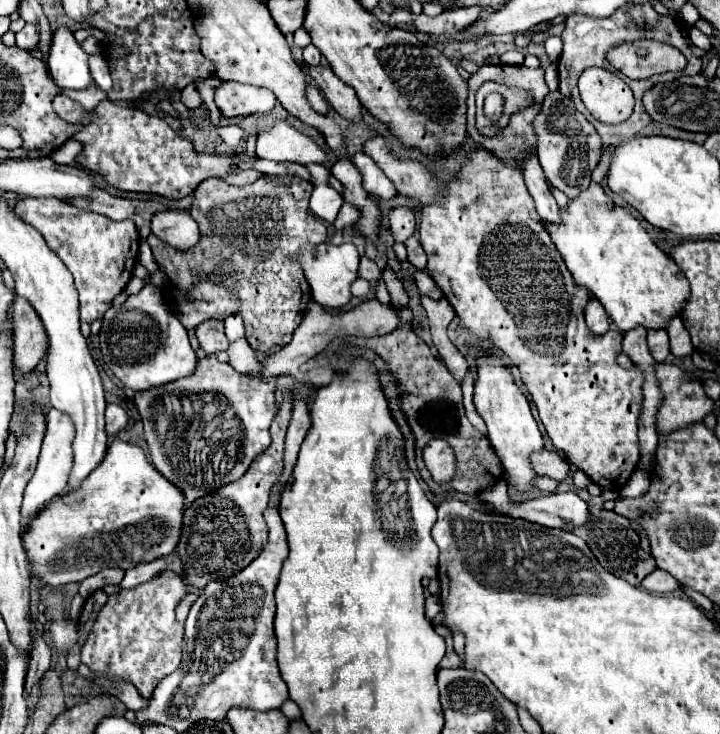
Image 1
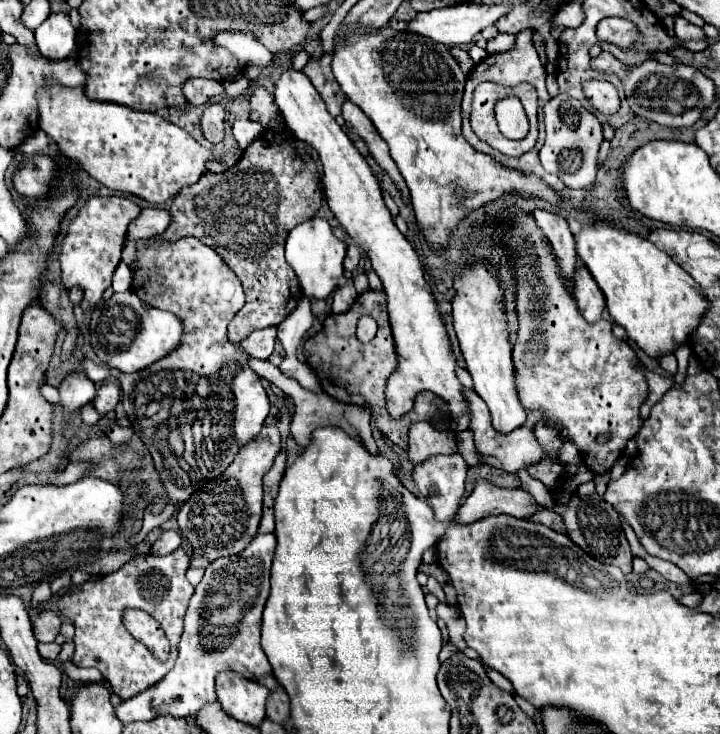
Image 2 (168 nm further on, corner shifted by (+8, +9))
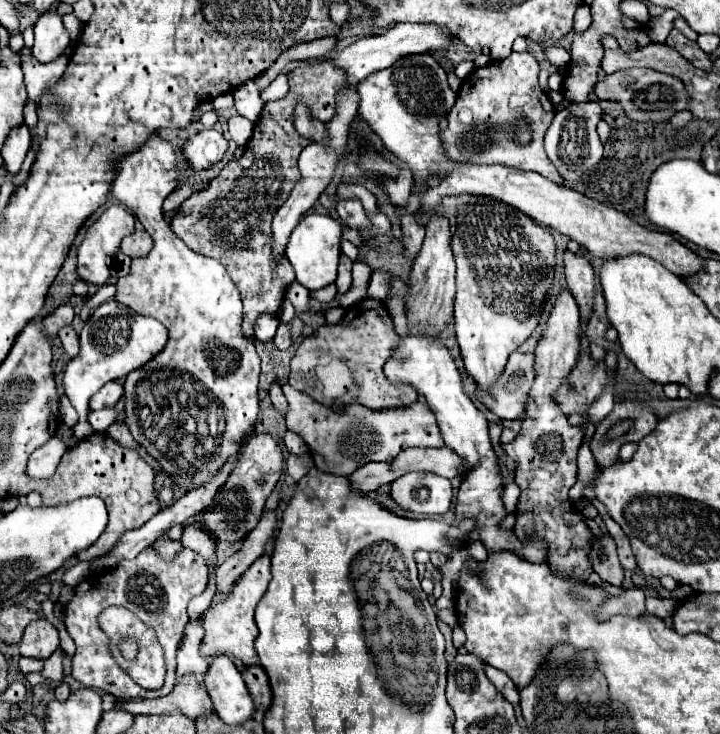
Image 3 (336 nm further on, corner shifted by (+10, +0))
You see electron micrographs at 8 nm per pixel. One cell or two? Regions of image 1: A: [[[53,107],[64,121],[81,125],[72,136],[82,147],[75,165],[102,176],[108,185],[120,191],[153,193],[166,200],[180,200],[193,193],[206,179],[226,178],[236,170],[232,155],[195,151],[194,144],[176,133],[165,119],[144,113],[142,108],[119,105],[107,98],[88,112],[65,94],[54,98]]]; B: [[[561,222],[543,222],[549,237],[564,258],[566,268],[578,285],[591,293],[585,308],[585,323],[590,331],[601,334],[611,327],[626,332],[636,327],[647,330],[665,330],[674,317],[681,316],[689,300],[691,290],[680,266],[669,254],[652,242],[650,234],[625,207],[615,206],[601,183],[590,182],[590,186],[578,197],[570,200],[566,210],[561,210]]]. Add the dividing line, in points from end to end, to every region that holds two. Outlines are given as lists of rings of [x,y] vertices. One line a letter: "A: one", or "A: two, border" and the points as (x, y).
A: one
B: two, border (592, 297), (606, 310), (612, 325)

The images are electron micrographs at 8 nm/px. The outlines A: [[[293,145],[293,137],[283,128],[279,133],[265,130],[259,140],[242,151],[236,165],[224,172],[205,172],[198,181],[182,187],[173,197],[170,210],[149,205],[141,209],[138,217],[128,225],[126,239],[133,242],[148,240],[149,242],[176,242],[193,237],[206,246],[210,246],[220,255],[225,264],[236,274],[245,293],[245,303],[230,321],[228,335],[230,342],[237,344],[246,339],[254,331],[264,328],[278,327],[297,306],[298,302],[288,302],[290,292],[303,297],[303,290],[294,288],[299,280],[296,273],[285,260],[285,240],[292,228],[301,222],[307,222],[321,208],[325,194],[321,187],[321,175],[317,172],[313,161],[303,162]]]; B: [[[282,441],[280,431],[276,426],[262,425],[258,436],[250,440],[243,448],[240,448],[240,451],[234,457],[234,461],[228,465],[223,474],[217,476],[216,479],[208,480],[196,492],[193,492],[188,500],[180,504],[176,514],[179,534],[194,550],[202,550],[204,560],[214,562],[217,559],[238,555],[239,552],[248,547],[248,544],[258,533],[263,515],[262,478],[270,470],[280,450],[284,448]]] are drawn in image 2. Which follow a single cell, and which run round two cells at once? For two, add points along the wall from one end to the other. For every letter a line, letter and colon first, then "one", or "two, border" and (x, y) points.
A: two, border (169, 210), (171, 221), (167, 228), (147, 239)
B: one

